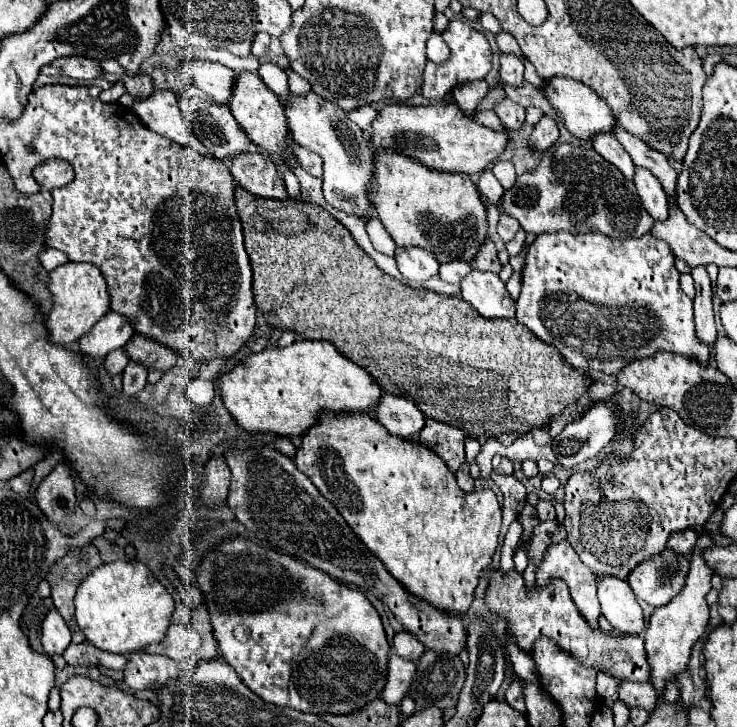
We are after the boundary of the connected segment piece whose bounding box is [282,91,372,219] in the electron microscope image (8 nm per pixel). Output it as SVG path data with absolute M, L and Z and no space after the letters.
M312 91L306 95L288 93L282 105L290 139L310 151L316 151L324 159L324 199L332 207L346 211L354 217L362 219L362 215L370 215L366 191L372 183L372 149L358 125L350 125L350 119L346 117L346 113L342 113L342 109L338 109L338 105L332 105L330 101L318 97Z

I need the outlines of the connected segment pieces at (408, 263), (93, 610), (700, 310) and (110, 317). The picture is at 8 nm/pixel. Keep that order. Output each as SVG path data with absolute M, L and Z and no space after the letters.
M396 247L394 259L398 263L400 273L404 275L406 281L424 281L432 275L438 273L440 263L434 259L432 253L426 253L426 249L418 249L418 247Z
M114 561L94 569L74 597L76 623L86 639L102 651L130 655L162 641L172 623L176 603L154 573L140 561Z
M694 267L692 271L696 297L694 297L694 321L696 321L696 333L700 341L706 341L706 345L714 345L716 341L716 323L712 313L712 285L710 277L706 273L706 267Z
M110 311L78 343L80 343L80 351L86 357L90 357L90 365L98 367L100 361L112 349L120 349L122 345L126 345L126 341L130 341L132 335L134 335L134 329L130 329L130 321Z

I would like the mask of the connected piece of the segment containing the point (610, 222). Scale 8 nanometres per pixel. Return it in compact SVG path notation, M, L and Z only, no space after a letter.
M558 145L546 151L540 165L532 173L516 179L502 197L502 211L518 219L526 233L590 233L600 231L614 239L638 239L650 233L654 219L646 209L640 209L640 197L630 179L626 179L612 163L598 157L592 147Z

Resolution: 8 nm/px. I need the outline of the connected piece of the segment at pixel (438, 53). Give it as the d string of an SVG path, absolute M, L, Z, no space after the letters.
M432 33L432 37L428 39L428 59L436 65L442 65L442 61L450 59L450 49L446 49L440 33Z

